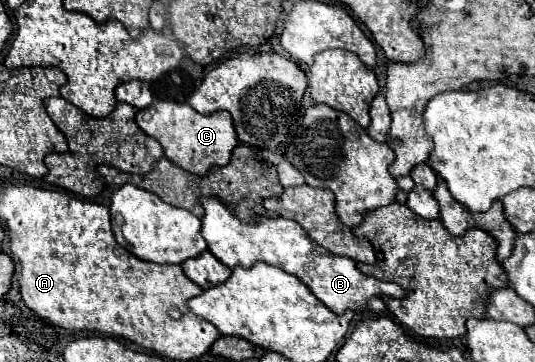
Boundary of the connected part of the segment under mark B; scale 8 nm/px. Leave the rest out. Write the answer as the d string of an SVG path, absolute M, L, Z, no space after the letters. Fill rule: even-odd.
M207 196L201 198L203 208L203 238L213 252L217 260L221 260L225 266L233 268L237 264L253 266L255 262L265 262L271 266L277 266L293 276L297 276L313 294L317 300L321 300L331 312L343 314L345 310L363 312L367 308L367 302L371 296L391 296L391 298L403 298L403 290L397 284L381 282L373 276L365 276L361 270L357 270L357 264L351 258L335 256L317 242L313 242L307 232L293 220L287 218L257 218L255 224L243 222L235 216L235 212L225 206L221 198Z

